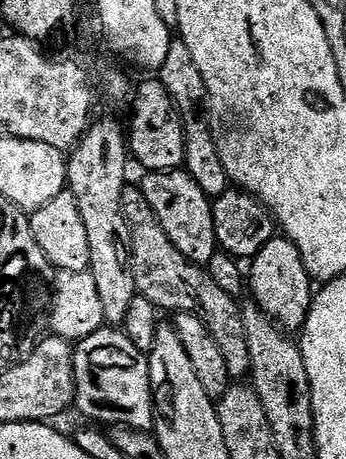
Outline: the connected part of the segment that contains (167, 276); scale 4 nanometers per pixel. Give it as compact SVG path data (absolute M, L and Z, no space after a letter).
M126 186L121 205L129 231L129 261L137 295L147 298L147 302L159 310L165 311L166 308L169 314L195 314L195 318L199 318L199 322L211 330L211 338L215 338L223 358L227 358L230 381L244 381L249 376L251 350L247 350L241 304L234 296L226 294L202 265L191 263L183 258L183 254L179 254L179 250L175 250L175 242L167 238L163 226L155 218L155 210L151 210L147 198L143 198L140 187Z

